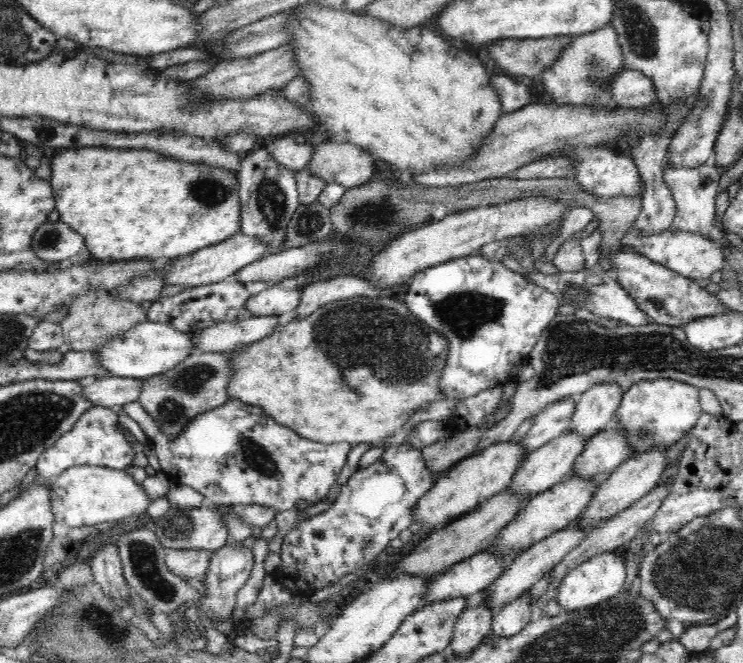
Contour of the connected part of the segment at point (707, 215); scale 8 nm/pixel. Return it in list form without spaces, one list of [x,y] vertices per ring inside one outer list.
[[[715,155],[702,164],[694,168],[685,166],[672,166],[667,164],[662,172],[664,182],[671,188],[671,193],[675,198],[675,217],[673,228],[682,232],[699,232],[706,238],[725,238],[726,230],[718,229],[716,226],[716,194],[718,192],[718,181],[720,180],[721,169],[717,166]]]

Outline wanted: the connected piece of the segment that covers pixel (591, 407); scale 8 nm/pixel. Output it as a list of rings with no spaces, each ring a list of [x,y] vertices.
[[[618,383],[595,385],[577,400],[571,429],[588,438],[598,434],[606,424],[615,418],[624,391]]]

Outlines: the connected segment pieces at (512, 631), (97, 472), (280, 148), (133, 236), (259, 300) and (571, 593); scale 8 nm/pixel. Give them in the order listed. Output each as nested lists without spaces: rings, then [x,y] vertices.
[[[528,588],[524,595],[514,598],[512,603],[506,604],[493,616],[493,634],[498,636],[514,636],[528,626],[532,616],[531,594]]]
[[[74,466],[59,475],[50,484],[49,490],[55,520],[66,524],[70,529],[124,521],[134,515],[142,516],[154,501],[142,484],[128,472],[102,466]]]
[[[280,137],[264,144],[269,153],[288,170],[301,171],[313,157],[315,147],[310,142],[296,143],[292,137]]]
[[[88,146],[88,148],[68,148],[62,147],[56,149],[50,158],[50,186],[55,194],[55,208],[59,213],[59,220],[66,223],[72,230],[76,230],[78,234],[82,234],[85,240],[86,251],[93,258],[102,261],[132,261],[138,256],[152,256],[162,261],[173,260],[177,257],[184,257],[194,251],[204,249],[207,246],[217,244],[217,242],[226,241],[232,234],[236,233],[240,226],[240,198],[238,192],[239,180],[236,175],[228,169],[220,169],[199,162],[184,162],[182,160],[174,160],[171,156],[160,154],[149,148],[96,148],[96,146]]]
[[[290,284],[268,286],[267,289],[250,296],[245,306],[251,316],[272,316],[293,312],[300,304],[303,291]]]
[[[608,551],[596,554],[574,567],[558,586],[556,601],[567,611],[587,609],[588,607],[600,606],[611,598],[616,598],[623,590],[626,580],[626,562],[623,551]]]

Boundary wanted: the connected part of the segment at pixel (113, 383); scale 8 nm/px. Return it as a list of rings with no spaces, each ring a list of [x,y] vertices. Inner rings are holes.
[[[108,377],[86,382],[84,395],[96,407],[119,408],[139,401],[146,380],[127,377]]]

